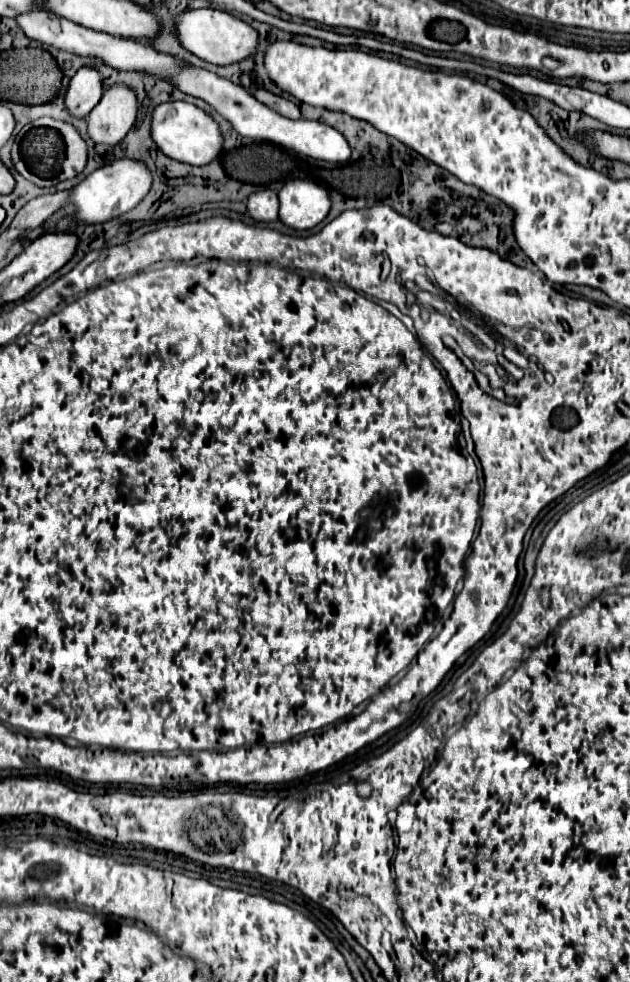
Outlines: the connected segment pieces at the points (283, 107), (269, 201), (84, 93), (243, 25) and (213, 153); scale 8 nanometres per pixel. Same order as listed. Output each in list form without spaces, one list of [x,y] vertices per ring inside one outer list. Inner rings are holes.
[[[257,88],[257,90],[253,92],[253,96],[255,96],[259,102],[263,102],[265,106],[277,110],[279,114],[283,114],[283,116],[287,116],[287,118],[293,118],[293,120],[301,118],[299,106],[297,106],[295,102],[283,98],[283,96],[275,96],[275,94],[271,94],[269,90],[265,90],[265,88]]]
[[[273,190],[253,192],[247,200],[247,212],[257,222],[273,222],[277,220],[277,194]]]
[[[83,66],[71,78],[65,92],[65,106],[73,116],[87,116],[101,100],[101,74],[93,66]]]
[[[203,8],[203,10],[187,10],[177,18],[177,32],[181,44],[193,52],[195,56],[211,62],[211,64],[235,64],[245,58],[251,58],[259,46],[259,34],[247,22],[237,16],[231,16],[223,10]]]
[[[167,102],[157,106],[153,112],[151,136],[163,154],[191,166],[205,166],[213,162],[223,150],[223,136],[219,124],[205,110],[189,102]]]

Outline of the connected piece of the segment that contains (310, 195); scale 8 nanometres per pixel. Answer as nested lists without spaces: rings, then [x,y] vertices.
[[[289,180],[279,190],[279,220],[293,230],[317,226],[329,212],[329,192],[311,180]]]

